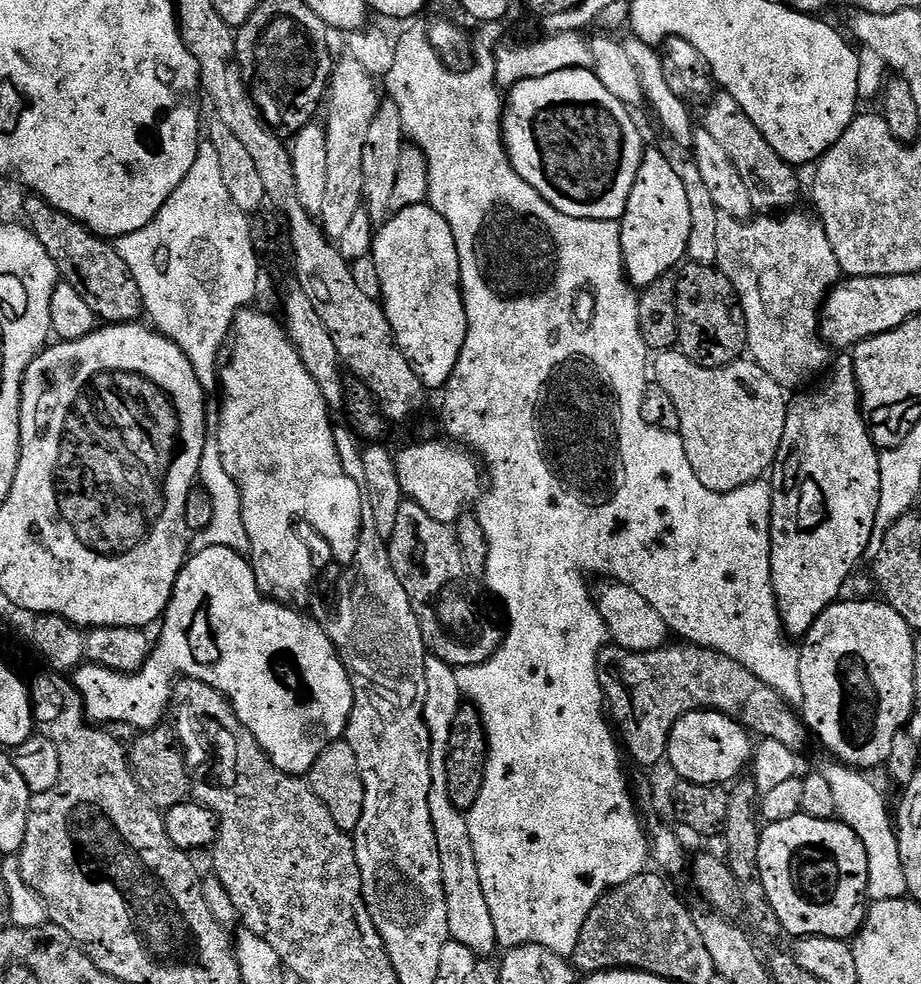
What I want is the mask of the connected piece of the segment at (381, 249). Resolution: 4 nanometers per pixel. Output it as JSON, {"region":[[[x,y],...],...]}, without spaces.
{"region":[[[427,202],[399,209],[399,211],[389,215],[388,219],[379,225],[378,231],[375,233],[372,241],[372,254],[370,258],[375,266],[378,266],[378,282],[380,283],[380,295],[384,306],[384,313],[390,322],[392,332],[396,335],[396,345],[400,347],[402,354],[406,354],[406,358],[410,362],[414,374],[418,374],[418,378],[424,383],[425,389],[443,389],[444,385],[447,384],[454,374],[454,366],[458,366],[458,358],[462,354],[462,346],[466,342],[466,330],[468,329],[468,319],[466,318],[466,310],[464,309],[464,294],[460,290],[458,246],[454,242],[454,234],[450,230],[450,222],[446,222],[446,218],[442,218],[442,214],[438,214],[438,210],[434,210],[432,205]]]}

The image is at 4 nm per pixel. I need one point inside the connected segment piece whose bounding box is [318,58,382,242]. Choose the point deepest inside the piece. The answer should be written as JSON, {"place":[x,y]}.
{"place":[352,102]}

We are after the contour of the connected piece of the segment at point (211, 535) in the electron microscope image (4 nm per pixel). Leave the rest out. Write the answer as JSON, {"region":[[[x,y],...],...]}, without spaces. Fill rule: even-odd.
{"region":[[[209,399],[204,405],[206,418],[208,419],[208,437],[206,446],[202,450],[202,462],[198,477],[199,487],[204,488],[206,494],[213,502],[213,521],[202,532],[193,533],[189,537],[189,553],[196,555],[203,550],[210,550],[214,546],[229,548],[241,554],[251,553],[252,543],[250,534],[246,534],[246,522],[242,518],[242,498],[240,487],[226,474],[222,466],[222,454],[220,453],[220,405],[219,399]]]}

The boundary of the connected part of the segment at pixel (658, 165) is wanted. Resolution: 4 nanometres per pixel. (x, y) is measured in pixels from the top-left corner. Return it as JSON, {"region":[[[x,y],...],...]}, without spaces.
{"region":[[[645,147],[630,198],[626,202],[626,210],[618,223],[624,271],[629,284],[637,290],[652,284],[659,276],[669,275],[687,257],[690,202],[686,198],[686,186],[659,147]]]}

